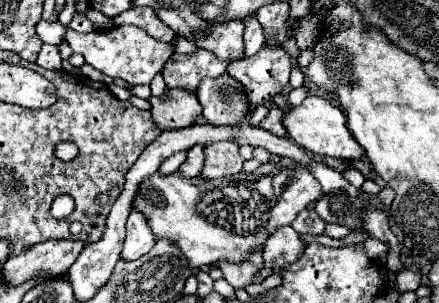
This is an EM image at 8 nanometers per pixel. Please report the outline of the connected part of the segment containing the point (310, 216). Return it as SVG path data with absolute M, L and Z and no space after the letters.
M302 210L296 220L292 222L292 228L298 232L298 234L324 234L324 220L314 212L314 210Z

